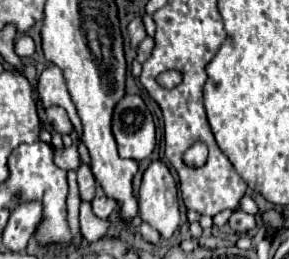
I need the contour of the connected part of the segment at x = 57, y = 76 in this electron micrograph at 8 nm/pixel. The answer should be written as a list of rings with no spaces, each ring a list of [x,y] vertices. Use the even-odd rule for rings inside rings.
[[[55,65],[47,67],[41,75],[39,75],[39,97],[43,101],[45,107],[51,107],[51,105],[59,105],[63,107],[67,113],[69,113],[69,119],[73,125],[79,125],[79,115],[77,115],[77,109],[71,101],[71,95],[67,91],[67,85],[65,85],[65,77],[63,77],[63,71]]]

